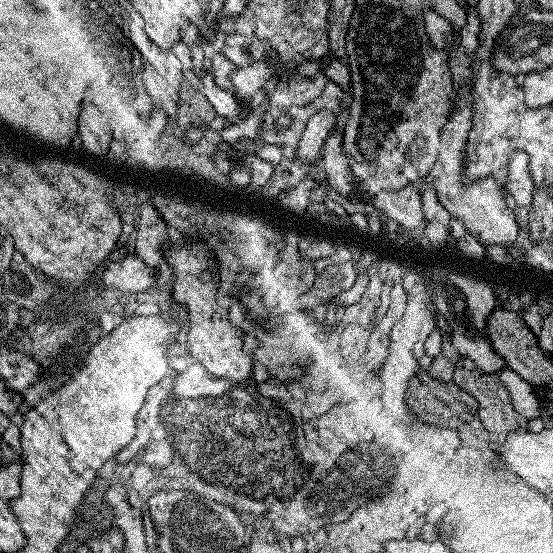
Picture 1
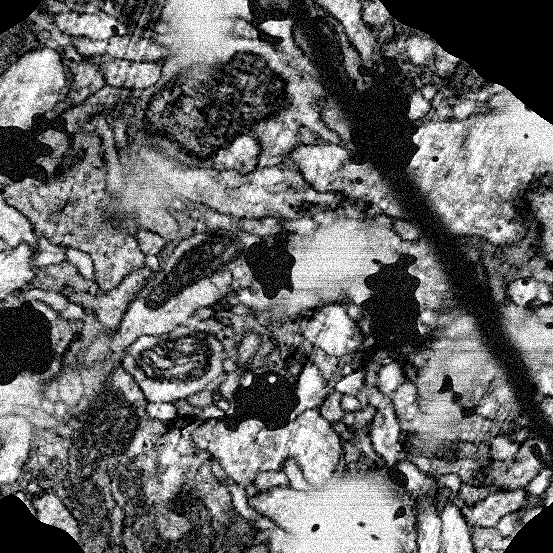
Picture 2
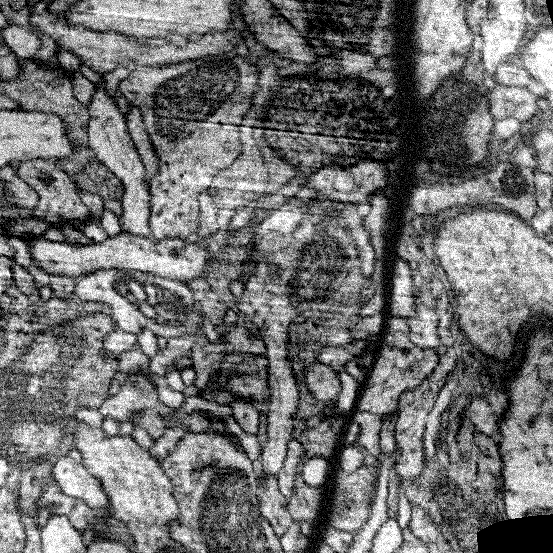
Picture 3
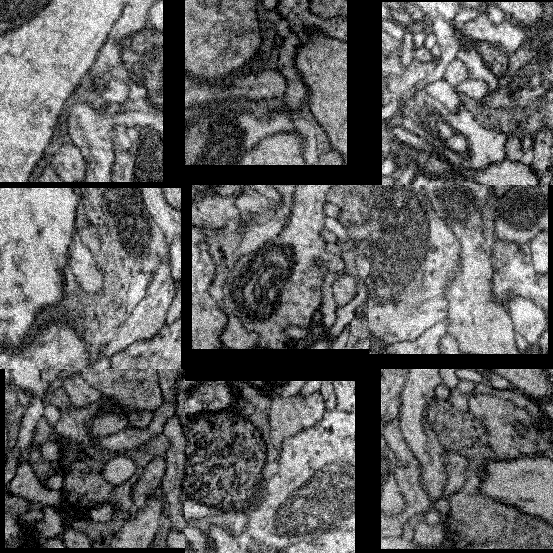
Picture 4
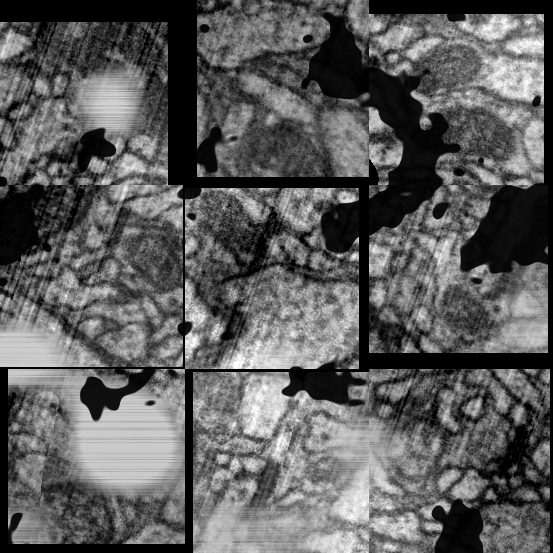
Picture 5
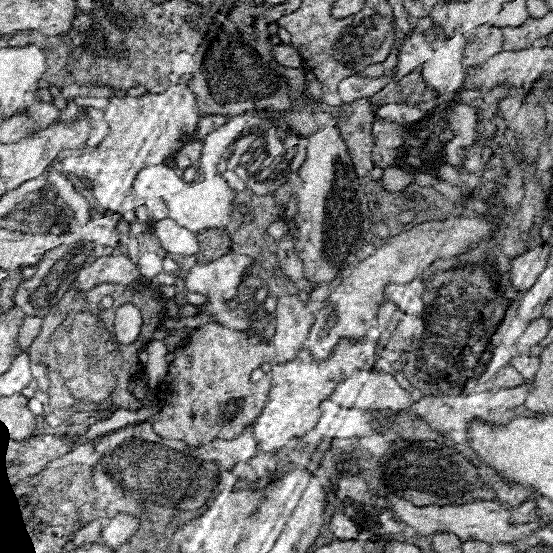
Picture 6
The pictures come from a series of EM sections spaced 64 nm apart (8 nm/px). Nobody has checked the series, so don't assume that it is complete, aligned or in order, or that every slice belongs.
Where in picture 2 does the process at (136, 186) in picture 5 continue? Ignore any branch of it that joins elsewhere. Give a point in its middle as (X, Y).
(120, 72)

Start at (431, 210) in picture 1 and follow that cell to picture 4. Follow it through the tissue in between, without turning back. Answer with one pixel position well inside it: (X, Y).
(449, 349)

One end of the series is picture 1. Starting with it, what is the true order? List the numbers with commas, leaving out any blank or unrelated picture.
1, 4, 3, 5, 2, 6

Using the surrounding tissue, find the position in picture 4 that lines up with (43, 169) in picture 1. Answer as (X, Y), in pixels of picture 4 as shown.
(23, 366)

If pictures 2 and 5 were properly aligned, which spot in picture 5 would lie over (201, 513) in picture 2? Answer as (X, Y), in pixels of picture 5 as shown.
(62, 50)

